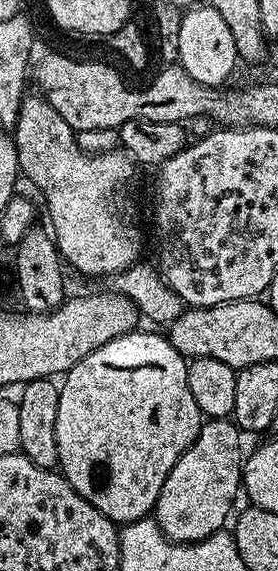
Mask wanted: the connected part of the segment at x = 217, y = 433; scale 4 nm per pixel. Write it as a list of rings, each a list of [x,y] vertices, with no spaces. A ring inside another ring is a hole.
[[[211,418],[203,421],[196,440],[176,460],[172,472],[168,472],[168,480],[164,480],[164,488],[160,488],[160,496],[156,500],[152,517],[158,521],[158,527],[165,538],[171,542],[199,542],[208,536],[219,533],[222,526],[235,513],[234,501],[242,490],[242,467],[244,465],[244,449],[242,450],[243,431],[238,429],[230,418]]]

